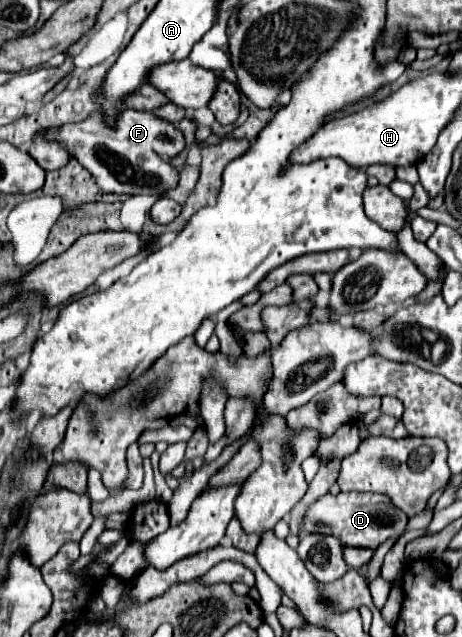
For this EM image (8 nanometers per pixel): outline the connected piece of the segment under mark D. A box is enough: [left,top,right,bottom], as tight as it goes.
[300,493,408,549]

